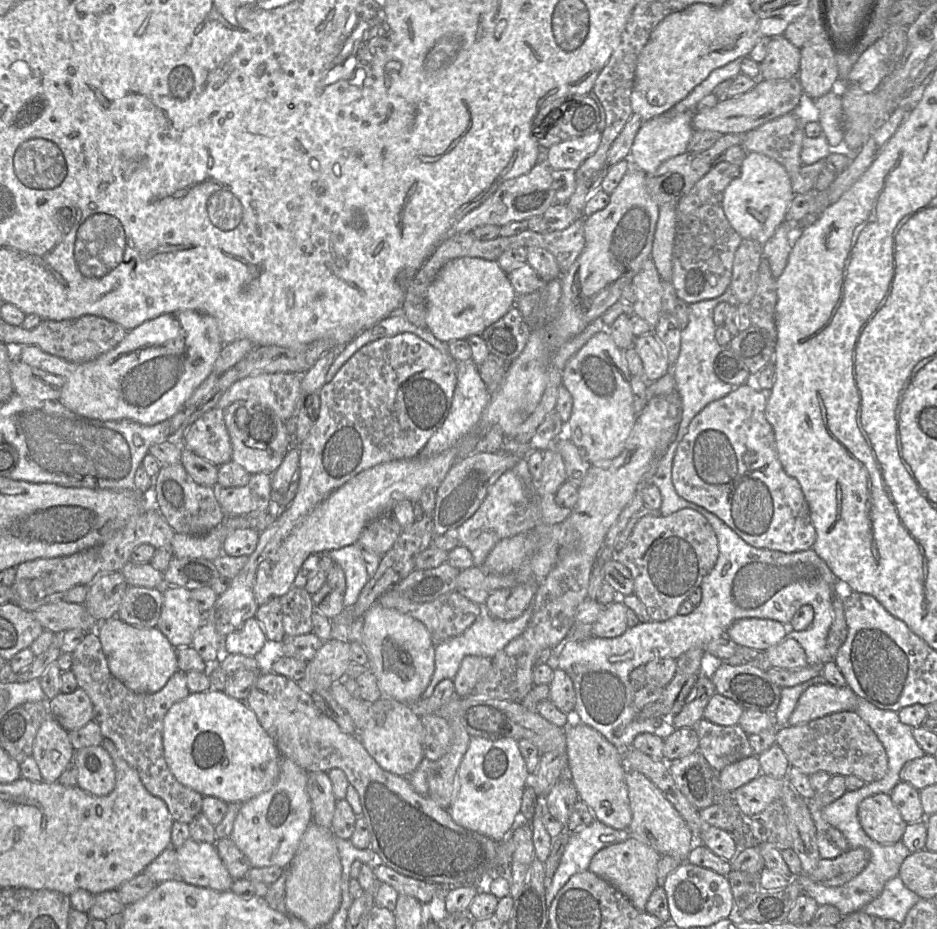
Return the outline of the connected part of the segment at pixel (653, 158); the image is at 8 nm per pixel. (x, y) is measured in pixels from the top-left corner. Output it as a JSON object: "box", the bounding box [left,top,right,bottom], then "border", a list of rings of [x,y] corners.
{"box":[630,110,696,174],"border":[[[696,110],[683,113],[664,113],[648,121],[644,121],[633,141],[630,160],[646,174],[654,173],[666,160],[687,152],[693,134],[692,118]]]}

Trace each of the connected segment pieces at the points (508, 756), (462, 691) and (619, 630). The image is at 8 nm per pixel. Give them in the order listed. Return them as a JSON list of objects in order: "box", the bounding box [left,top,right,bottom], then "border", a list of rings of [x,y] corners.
[{"box":[448,737,532,842],"border":[[[471,737],[457,772],[454,800],[448,811],[453,821],[465,829],[502,842],[519,822],[522,796],[532,775],[526,768],[518,741]]]},{"box":[453,655,491,697],"border":[[[475,655],[465,656],[453,678],[455,696],[466,697],[470,695],[491,666],[490,658]]]},{"box":[592,599,628,638],"border":[[[618,599],[606,606],[596,622],[592,624],[592,637],[614,638],[622,635],[626,629],[628,607],[622,599]]]}]

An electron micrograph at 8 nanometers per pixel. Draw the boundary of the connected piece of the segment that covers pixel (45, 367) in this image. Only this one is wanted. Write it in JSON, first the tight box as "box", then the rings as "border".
{"box":[19,310,224,425],"border":[[[194,310],[175,311],[147,320],[129,330],[111,350],[84,362],[68,362],[48,354],[34,345],[23,345],[19,360],[45,372],[65,379],[58,401],[72,412],[98,420],[129,419],[143,425],[153,425],[170,419],[212,373],[224,342],[217,320]]]}

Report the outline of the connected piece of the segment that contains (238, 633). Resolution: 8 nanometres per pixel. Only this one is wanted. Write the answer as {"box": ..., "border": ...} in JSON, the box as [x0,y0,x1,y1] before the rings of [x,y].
{"box":[223,617,267,656],"border":[[[252,617],[243,626],[223,638],[223,654],[255,656],[264,646],[267,637],[261,623]]]}

